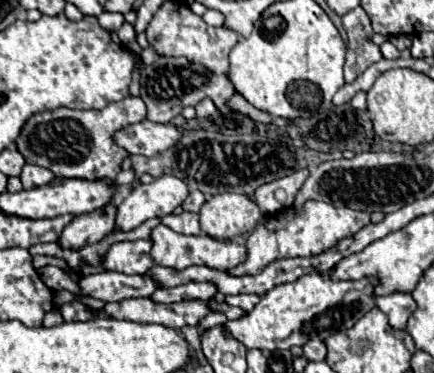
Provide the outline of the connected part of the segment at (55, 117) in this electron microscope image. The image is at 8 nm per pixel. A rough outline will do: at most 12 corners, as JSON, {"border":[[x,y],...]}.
{"border":[[132,95],[32,115],[16,139],[56,177],[112,181],[114,133],[146,119]]}

